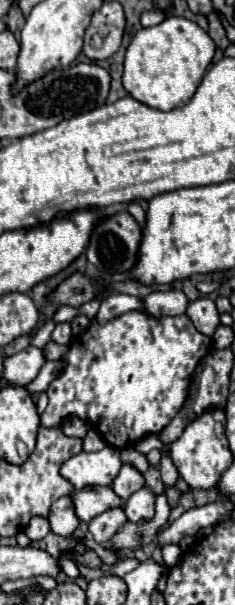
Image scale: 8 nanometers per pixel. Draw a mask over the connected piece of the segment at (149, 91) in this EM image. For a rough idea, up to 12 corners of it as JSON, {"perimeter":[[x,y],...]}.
{"perimeter":[[169,16],[125,52],[123,86],[149,108],[189,102],[215,44]]}

